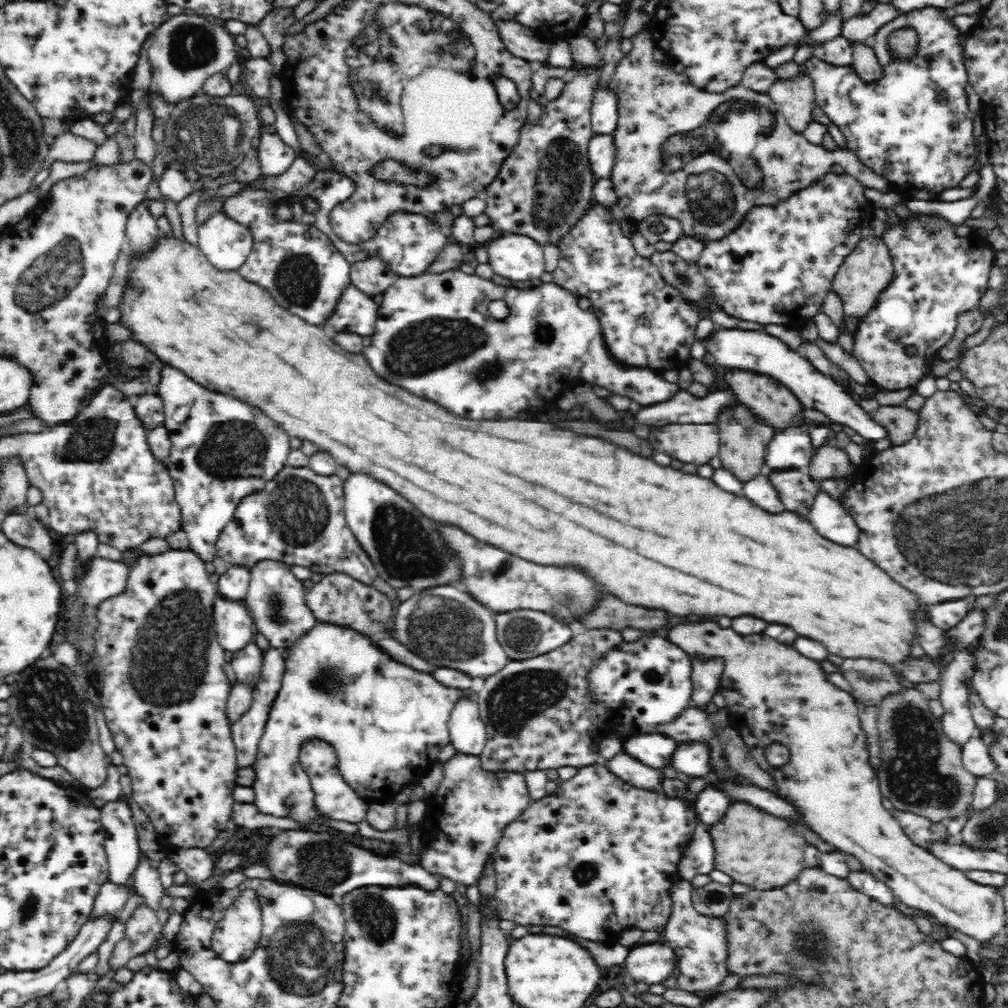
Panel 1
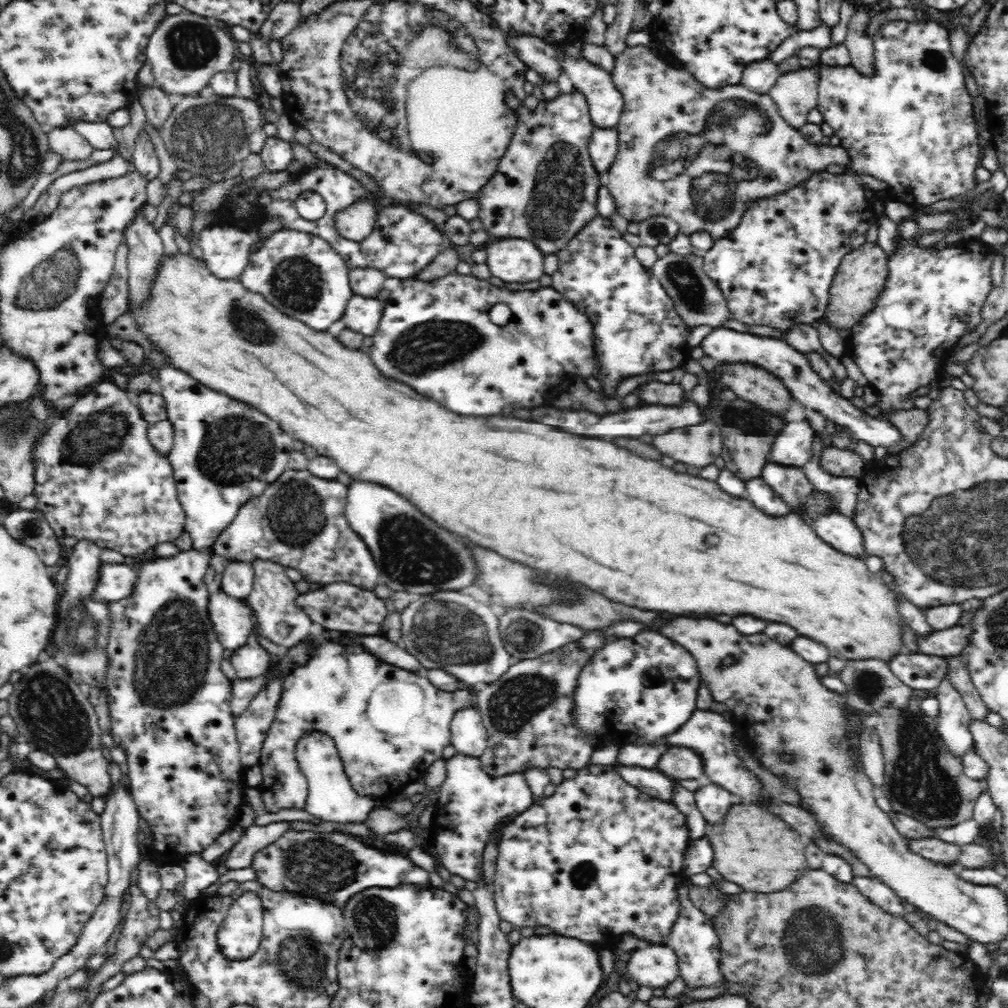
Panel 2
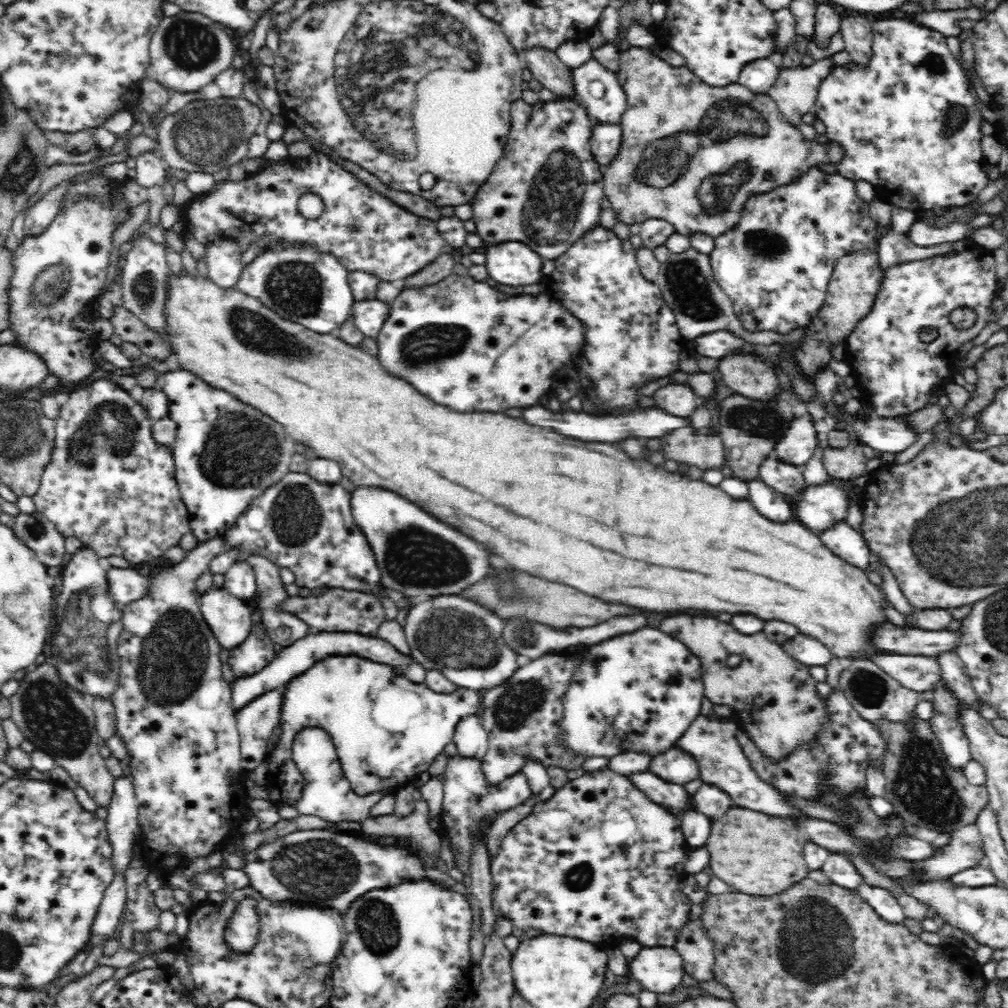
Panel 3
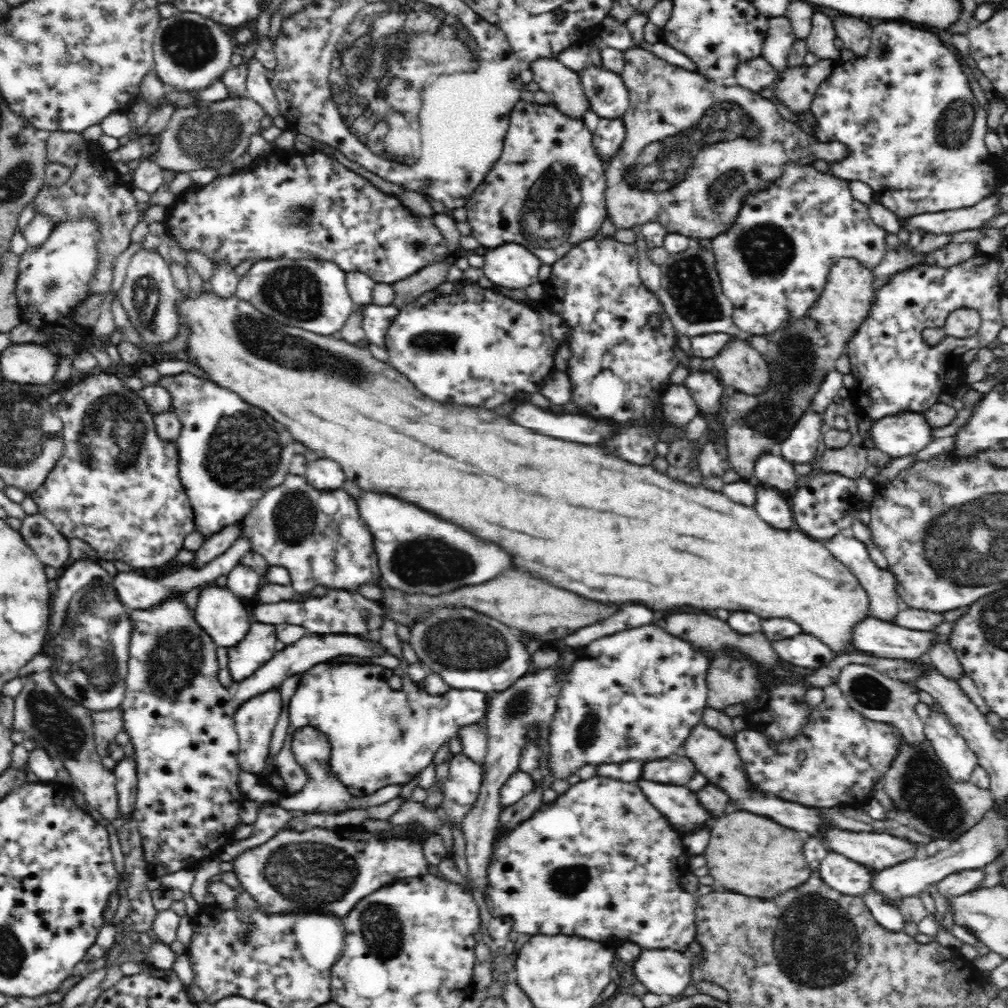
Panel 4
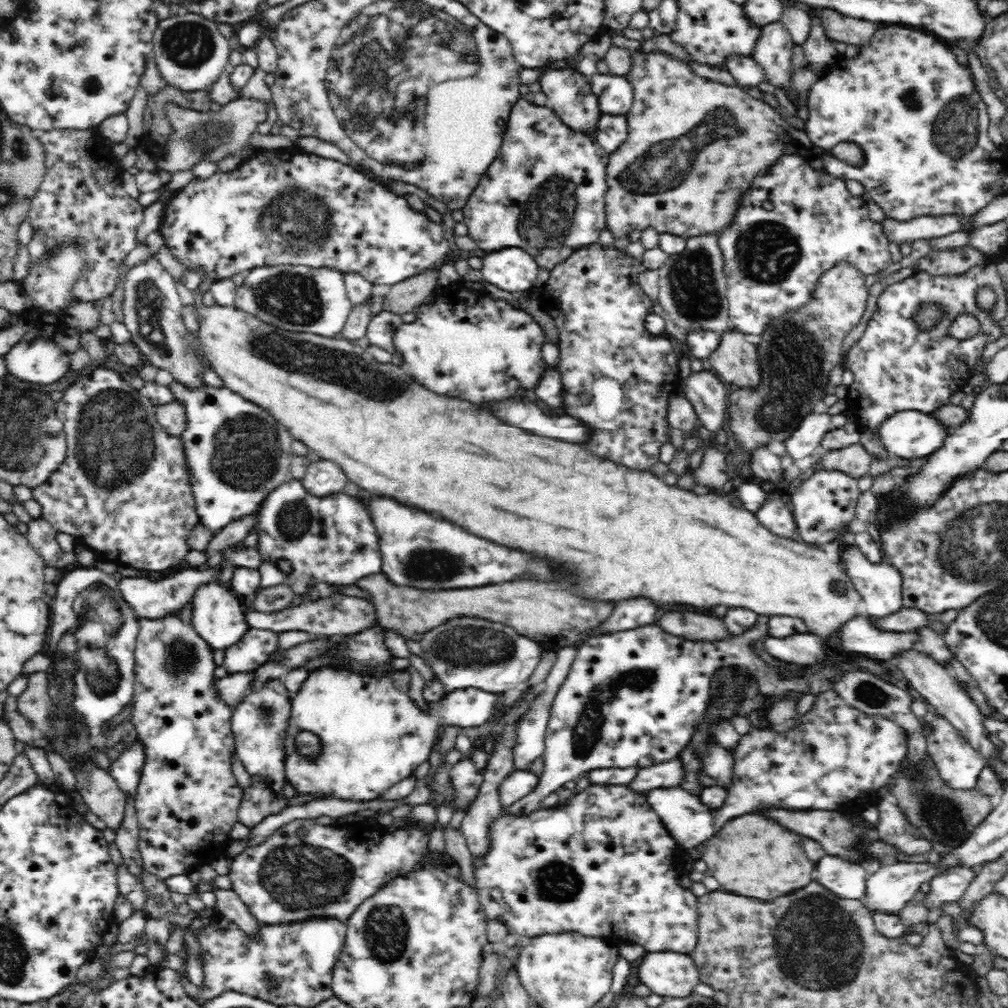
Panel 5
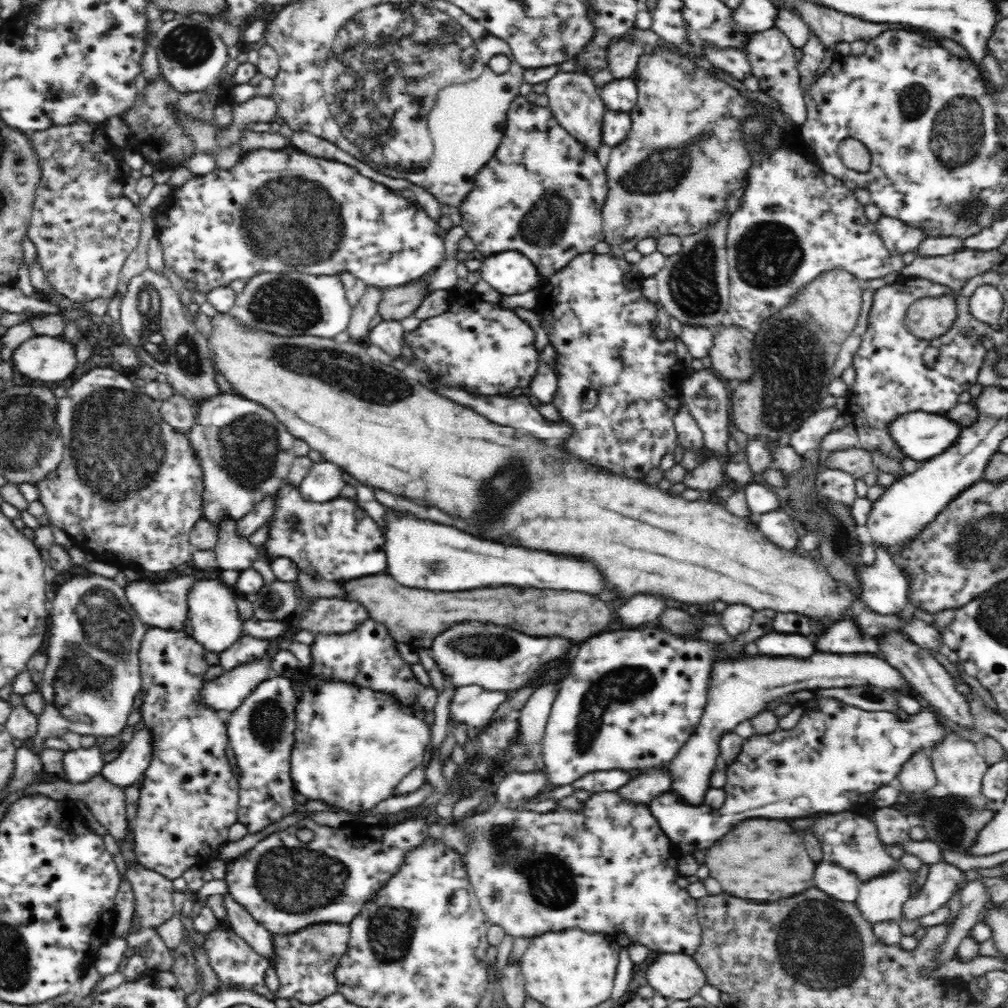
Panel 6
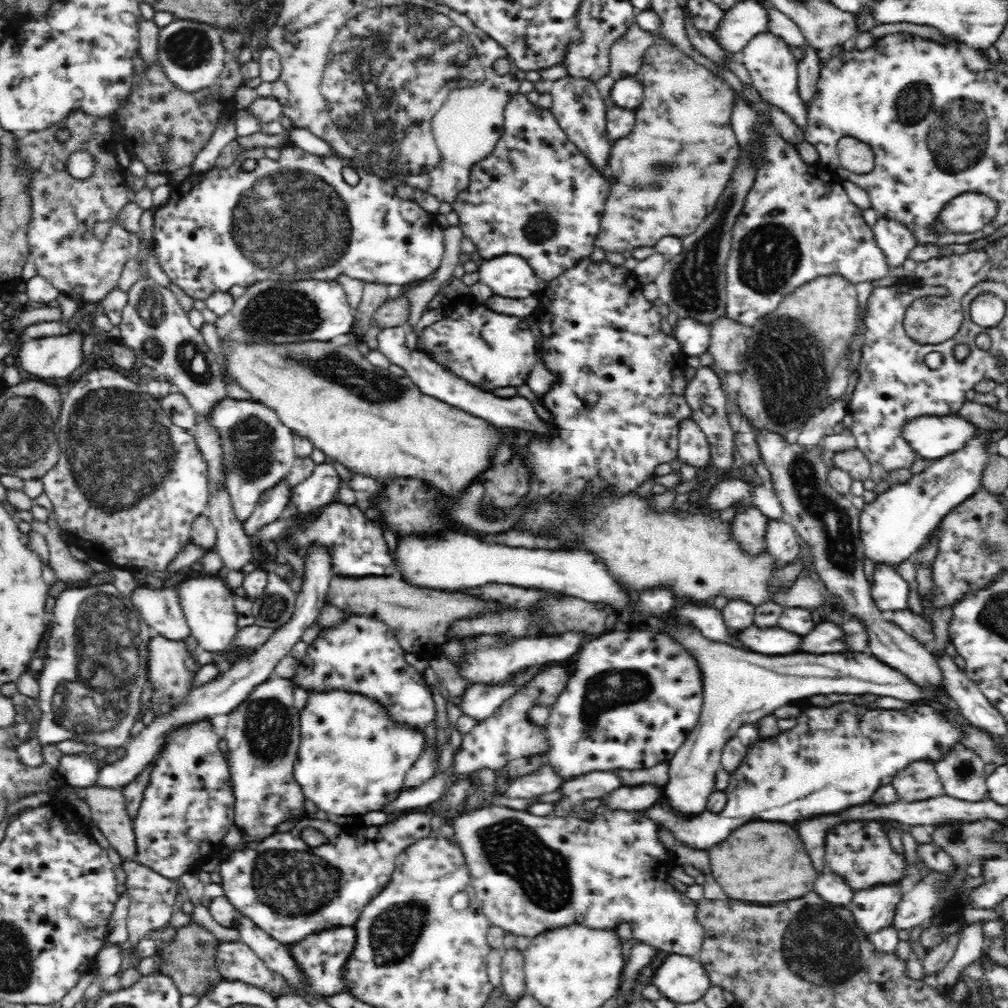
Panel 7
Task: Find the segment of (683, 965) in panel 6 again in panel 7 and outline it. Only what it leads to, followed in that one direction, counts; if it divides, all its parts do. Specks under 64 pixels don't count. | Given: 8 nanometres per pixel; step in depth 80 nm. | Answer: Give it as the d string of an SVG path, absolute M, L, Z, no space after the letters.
M676 954L664 960L653 982L662 996L680 1004L700 1000L713 985L698 958Z

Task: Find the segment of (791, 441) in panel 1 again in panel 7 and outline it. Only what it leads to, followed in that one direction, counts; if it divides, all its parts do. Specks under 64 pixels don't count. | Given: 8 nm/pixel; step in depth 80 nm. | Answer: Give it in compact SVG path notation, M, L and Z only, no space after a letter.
M834 399L830 406L825 404L820 413L805 422L797 443L804 448L818 449L820 440L825 436L832 436L834 426L840 424L849 413L850 401L848 400Z

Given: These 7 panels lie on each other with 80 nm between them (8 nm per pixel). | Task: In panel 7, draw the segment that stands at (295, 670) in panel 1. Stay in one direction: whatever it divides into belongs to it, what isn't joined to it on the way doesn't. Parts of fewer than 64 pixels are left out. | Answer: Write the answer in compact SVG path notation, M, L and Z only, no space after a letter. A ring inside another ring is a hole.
M545 664L528 667L520 671L510 680L504 682L502 686L489 686L489 684L473 684L462 696L462 703L458 704L462 708L464 715L476 718L478 723L490 719L495 714L496 708L516 694L524 685L528 684L538 674ZM333 690L323 693L310 693L307 705L300 711L300 724L301 724L301 739L297 754L297 759L294 763L294 778L300 784L301 790L306 799L314 802L319 810L328 812L330 814L338 814L338 816L350 816L350 814L368 814L368 812L382 812L384 806L388 806L399 794L404 790L404 779L408 770L412 768L412 764L418 760L420 752L424 750L424 733L420 729L412 729L408 725L402 725L392 722L386 709L380 703L374 701L360 694L350 694L340 690Z

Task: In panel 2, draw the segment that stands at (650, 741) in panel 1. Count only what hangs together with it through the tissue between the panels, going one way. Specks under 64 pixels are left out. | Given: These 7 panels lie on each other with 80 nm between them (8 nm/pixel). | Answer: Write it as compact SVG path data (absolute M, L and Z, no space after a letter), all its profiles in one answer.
M628 743L619 749L614 766L634 765L634 767L654 769L660 756L668 751L669 744L636 744Z

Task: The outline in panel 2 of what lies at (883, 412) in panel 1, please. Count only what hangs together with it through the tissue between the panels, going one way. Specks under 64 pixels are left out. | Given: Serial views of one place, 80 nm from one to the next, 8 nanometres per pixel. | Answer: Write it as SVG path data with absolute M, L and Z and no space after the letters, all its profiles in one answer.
M914 408L912 410L898 410L898 412L890 412L886 417L899 432L903 434L903 439L893 447L888 447L888 454L897 453L901 448L906 448L918 436L928 424L929 409L920 410Z

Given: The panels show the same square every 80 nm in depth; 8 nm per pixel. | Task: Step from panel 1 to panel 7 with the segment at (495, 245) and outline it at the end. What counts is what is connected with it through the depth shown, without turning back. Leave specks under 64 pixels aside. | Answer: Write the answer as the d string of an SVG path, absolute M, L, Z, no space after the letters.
M512 253L485 260L477 273L479 281L490 287L496 296L521 299L538 293L540 278L524 257Z

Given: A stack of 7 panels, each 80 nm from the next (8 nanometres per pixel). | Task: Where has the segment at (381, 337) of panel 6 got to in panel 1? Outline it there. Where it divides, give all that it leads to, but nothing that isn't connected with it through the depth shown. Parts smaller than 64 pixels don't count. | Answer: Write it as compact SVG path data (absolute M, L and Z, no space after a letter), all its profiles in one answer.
M350 284L341 293L341 299L333 311L328 324L338 332L350 332L362 337L375 334L375 324L379 315L379 306L373 297L363 293Z

